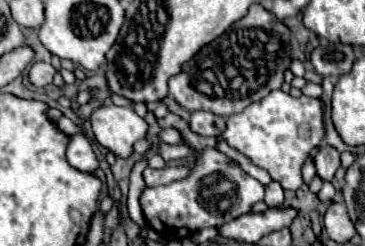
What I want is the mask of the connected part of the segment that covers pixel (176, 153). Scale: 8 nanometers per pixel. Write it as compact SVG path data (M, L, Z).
M160 143L158 145L158 153L164 157L164 159L172 159L172 161L176 161L176 159L182 159L182 157L186 157L186 155L190 155L190 153L196 153L196 149L192 149L192 147L176 147L176 145L166 145L166 143Z

